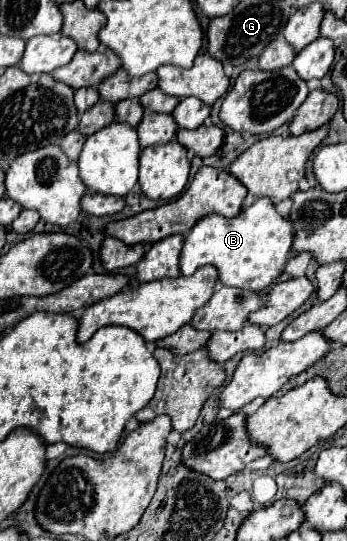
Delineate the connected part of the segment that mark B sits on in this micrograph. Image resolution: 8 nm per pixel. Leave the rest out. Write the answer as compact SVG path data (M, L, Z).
M256 199L246 211L232 219L210 213L200 217L190 233L184 235L184 245L180 251L180 273L192 275L198 267L214 265L222 285L262 293L282 273L282 267L290 257L292 237L292 223L276 213L270 199Z

